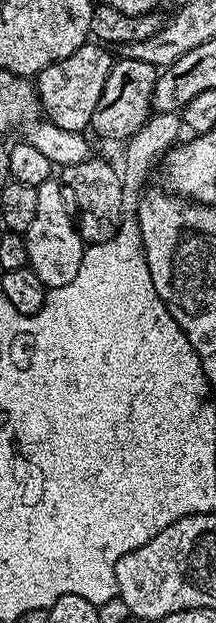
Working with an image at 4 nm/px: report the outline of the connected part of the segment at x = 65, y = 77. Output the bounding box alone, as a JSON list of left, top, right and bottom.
[35,43,115,133]

